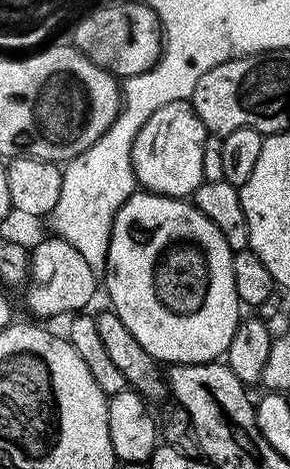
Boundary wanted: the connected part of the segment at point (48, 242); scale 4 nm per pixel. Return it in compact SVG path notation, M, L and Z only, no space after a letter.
M59 236L44 238L30 250L29 257L29 282L26 291L28 306L40 318L52 318L55 314L71 315L80 312L96 290L92 287L93 267L82 260L78 248L74 248L66 239Z

